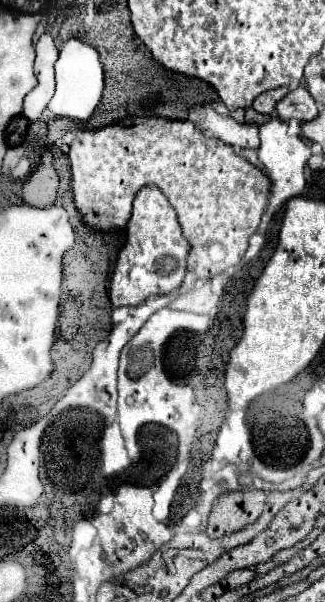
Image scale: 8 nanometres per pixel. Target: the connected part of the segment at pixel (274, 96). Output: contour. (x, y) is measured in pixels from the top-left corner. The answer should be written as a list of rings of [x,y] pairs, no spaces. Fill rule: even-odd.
[[[275,88],[275,90],[267,90],[263,92],[255,102],[253,108],[261,114],[275,114],[275,104],[289,92],[289,88]]]

